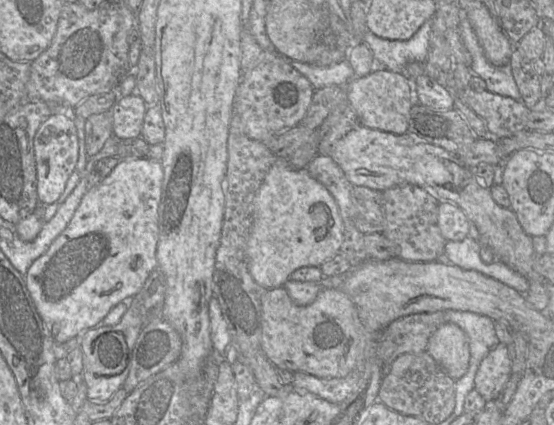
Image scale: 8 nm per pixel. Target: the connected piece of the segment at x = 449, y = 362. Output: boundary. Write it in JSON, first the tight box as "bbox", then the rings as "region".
{"bbox":[426,324,469,380],"region":[[[456,324],[441,325],[429,338],[426,351],[453,380],[467,372],[469,343],[465,332]]]}

